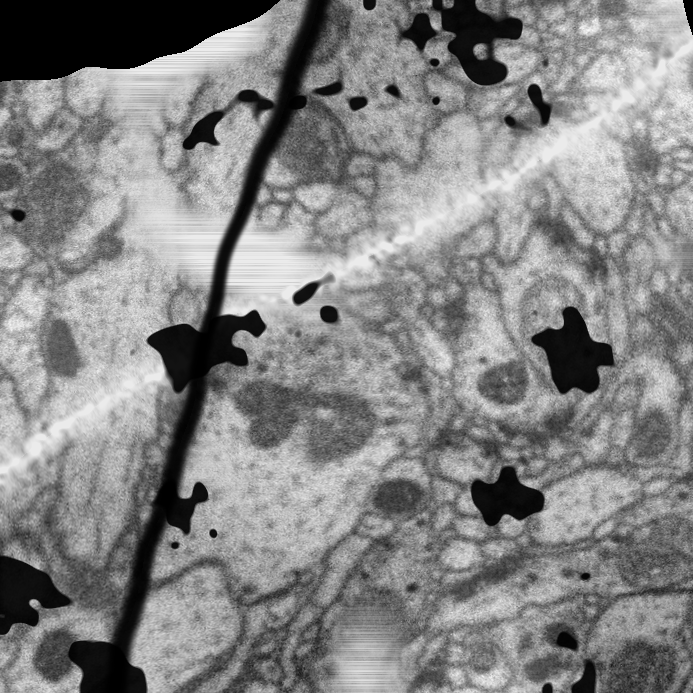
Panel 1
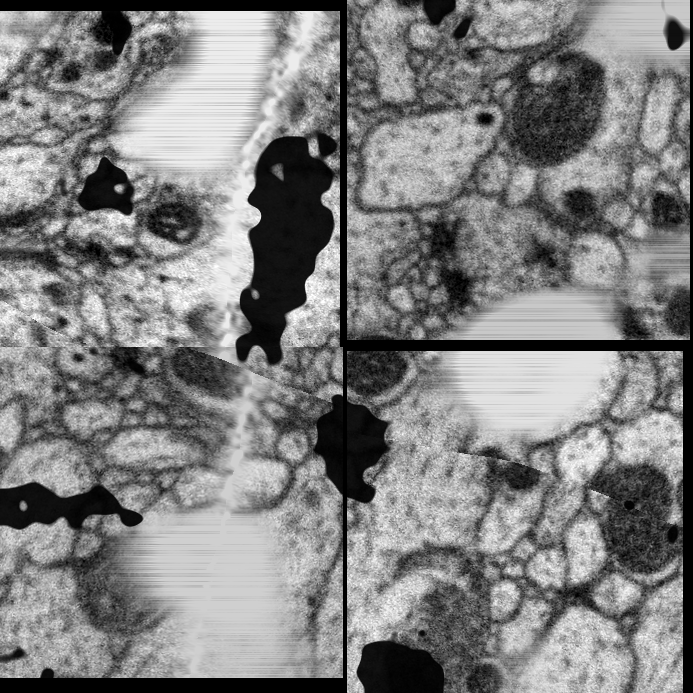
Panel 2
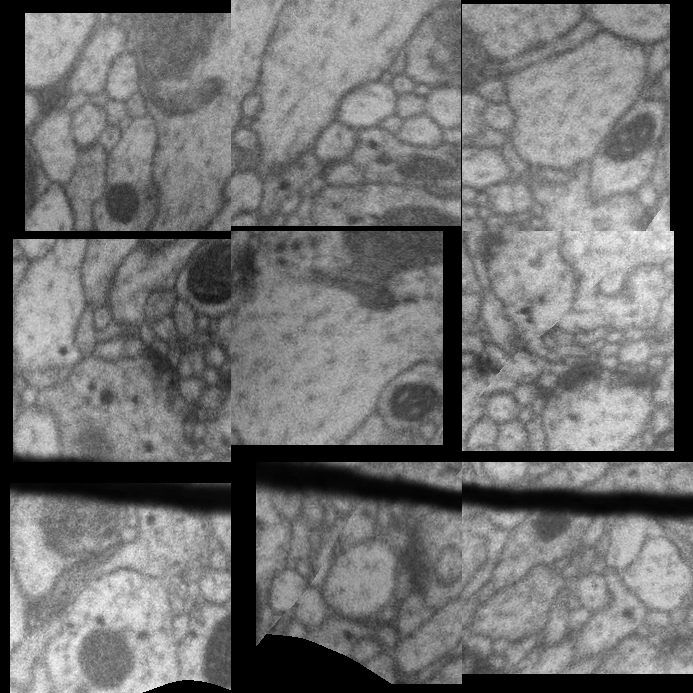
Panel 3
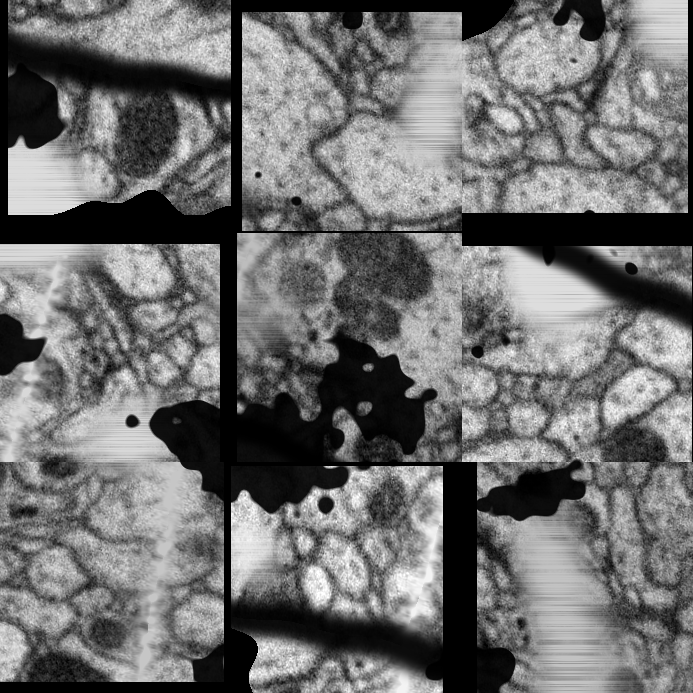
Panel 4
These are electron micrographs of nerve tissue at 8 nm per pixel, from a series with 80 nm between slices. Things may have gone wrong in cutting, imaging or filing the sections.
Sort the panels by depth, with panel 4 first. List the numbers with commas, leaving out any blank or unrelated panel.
4, 1, 2, 3

